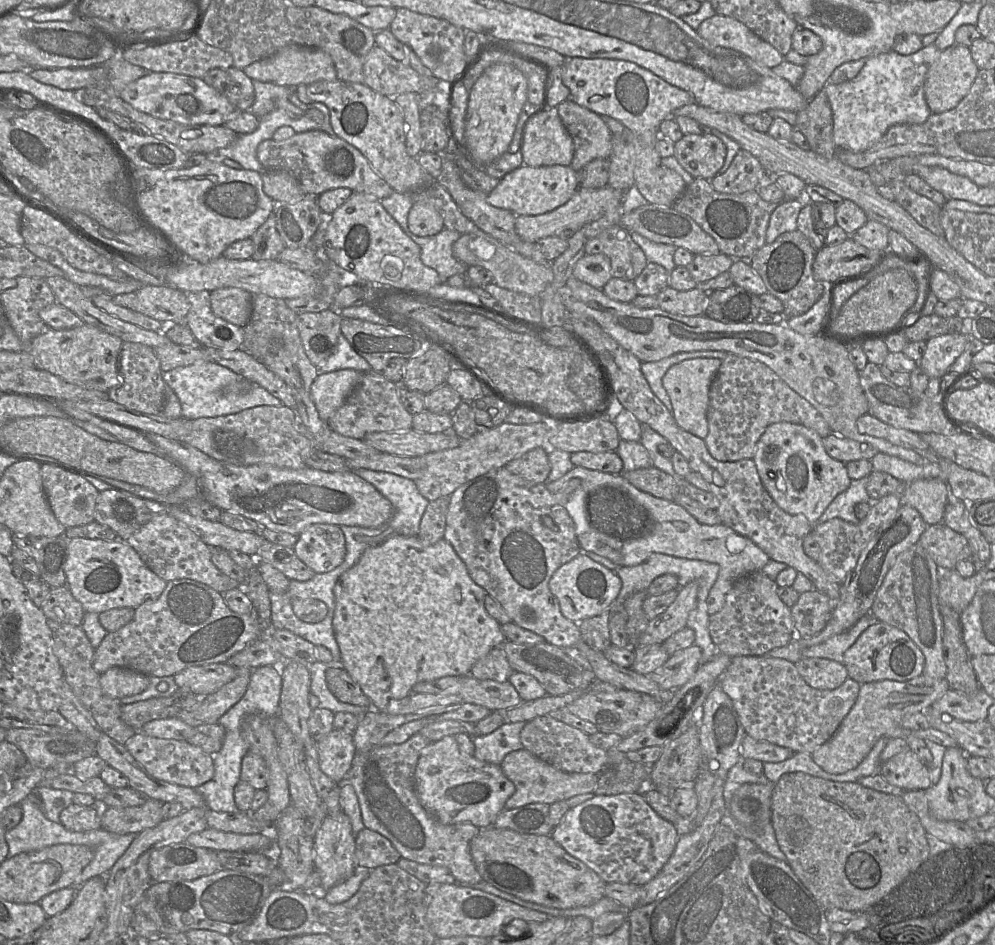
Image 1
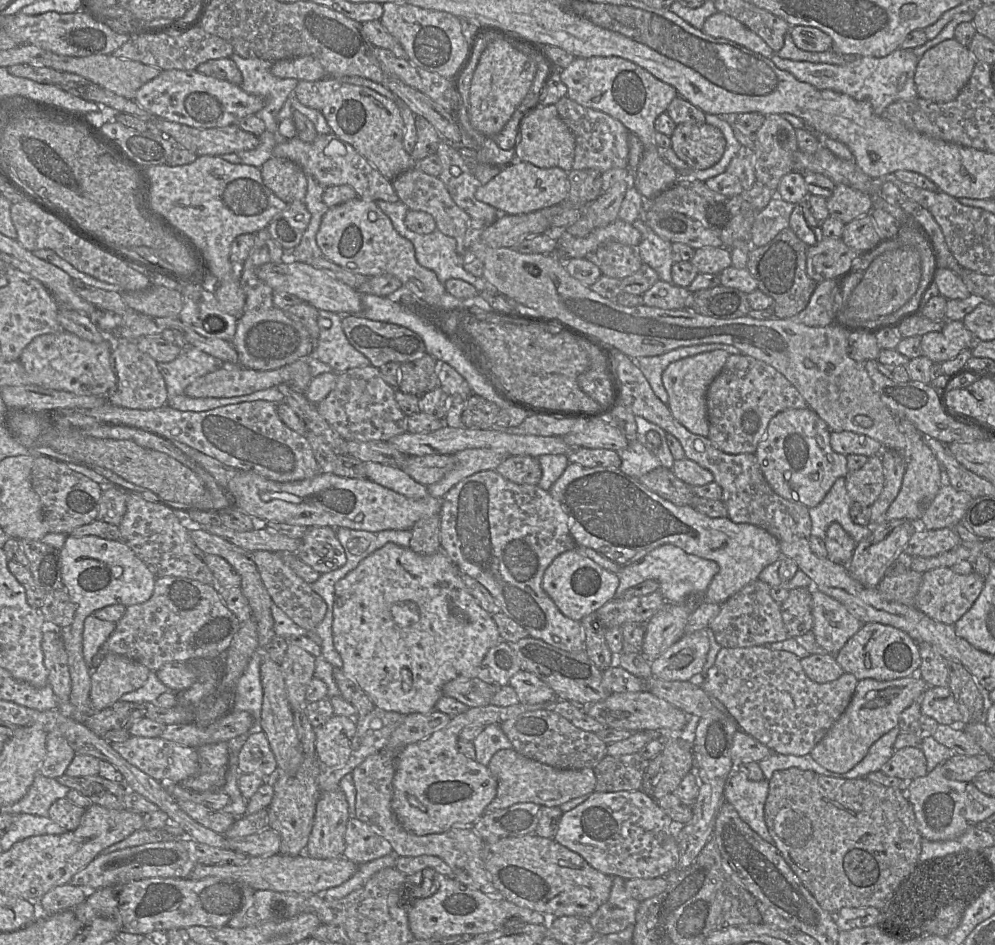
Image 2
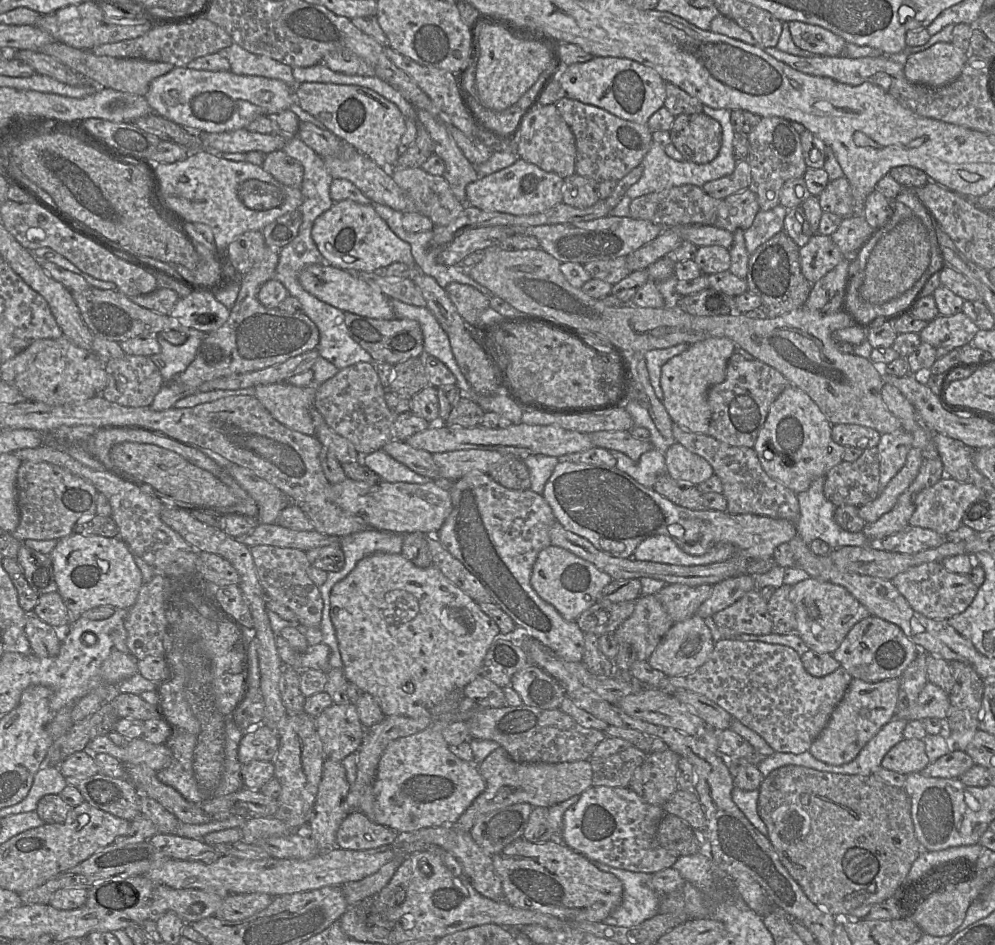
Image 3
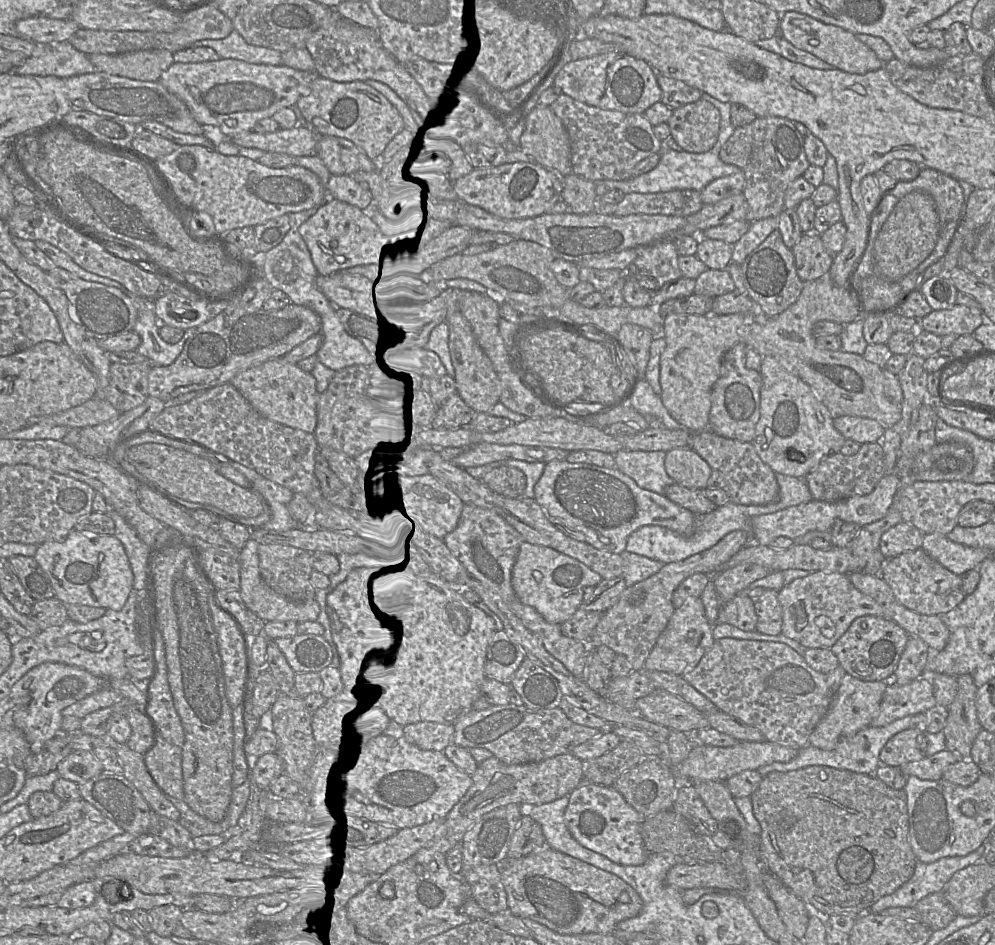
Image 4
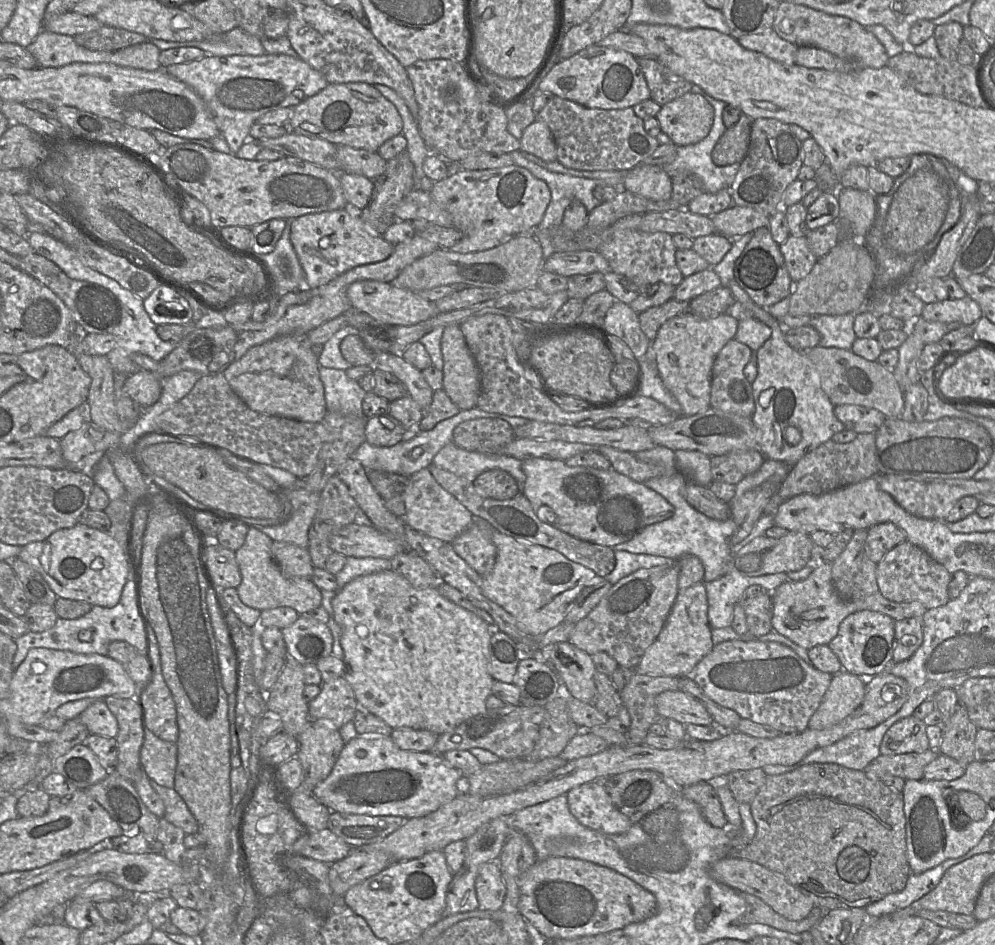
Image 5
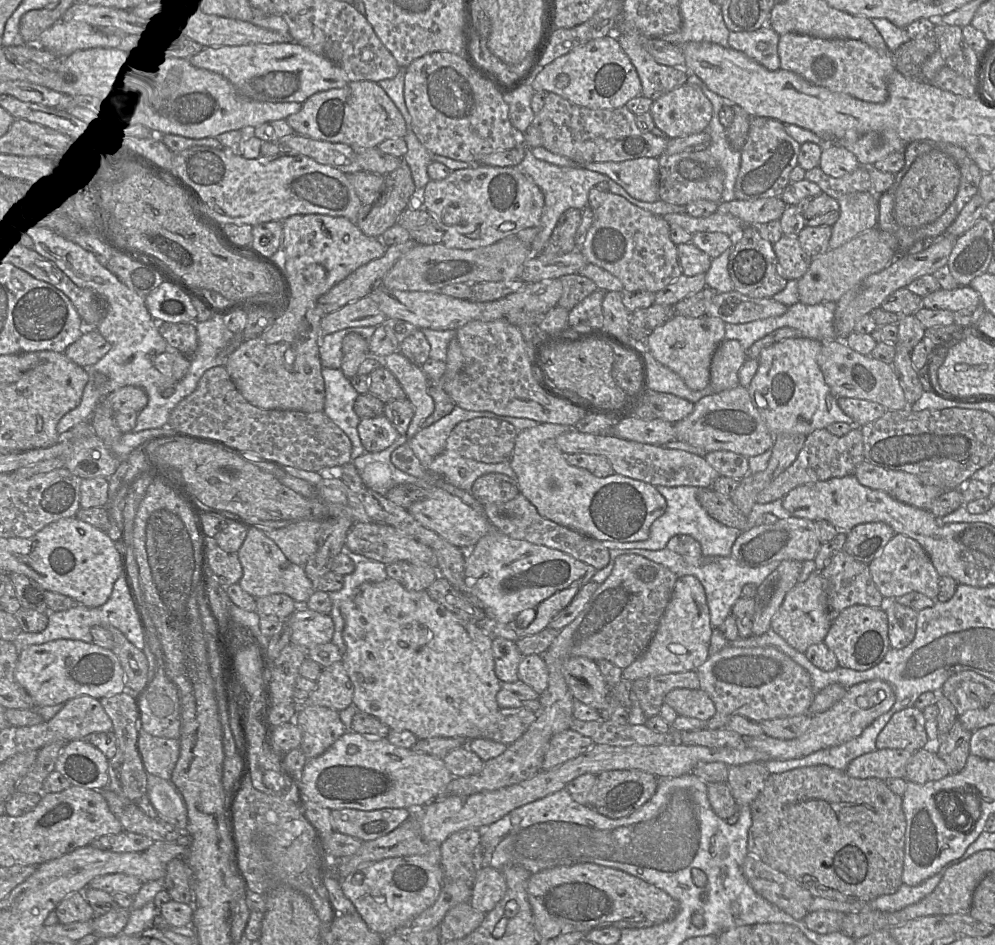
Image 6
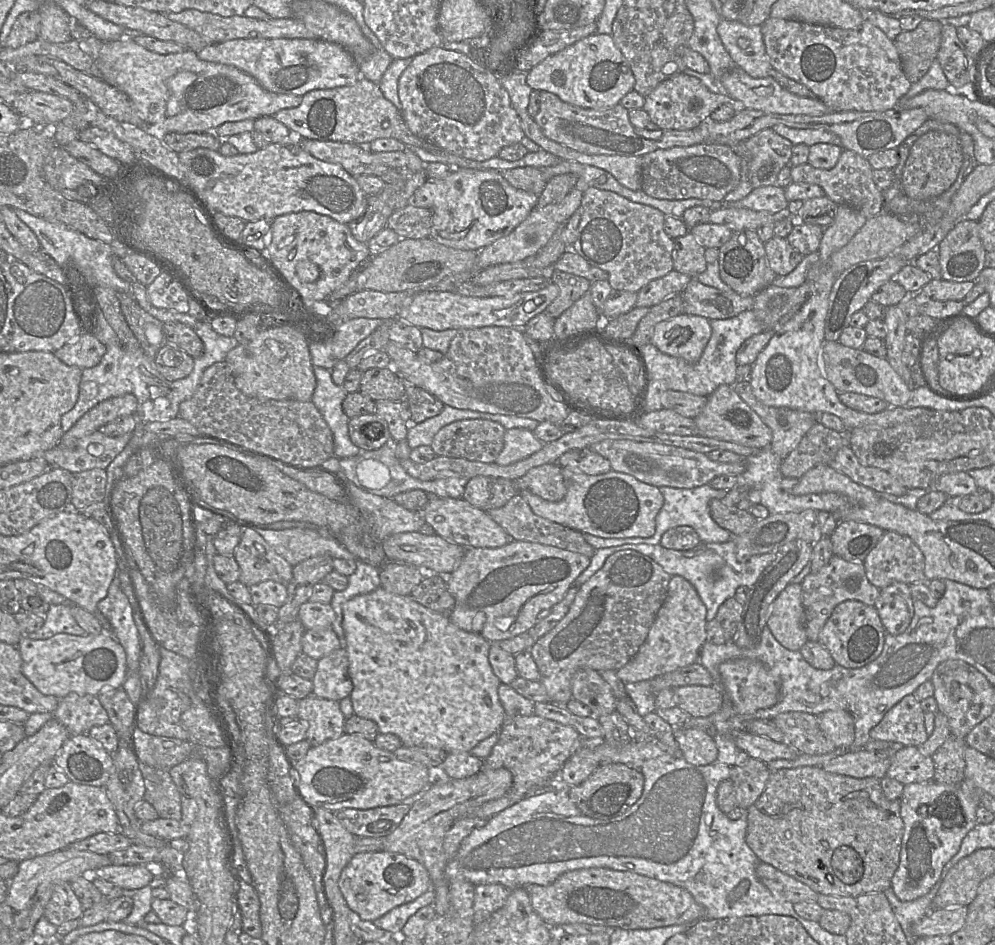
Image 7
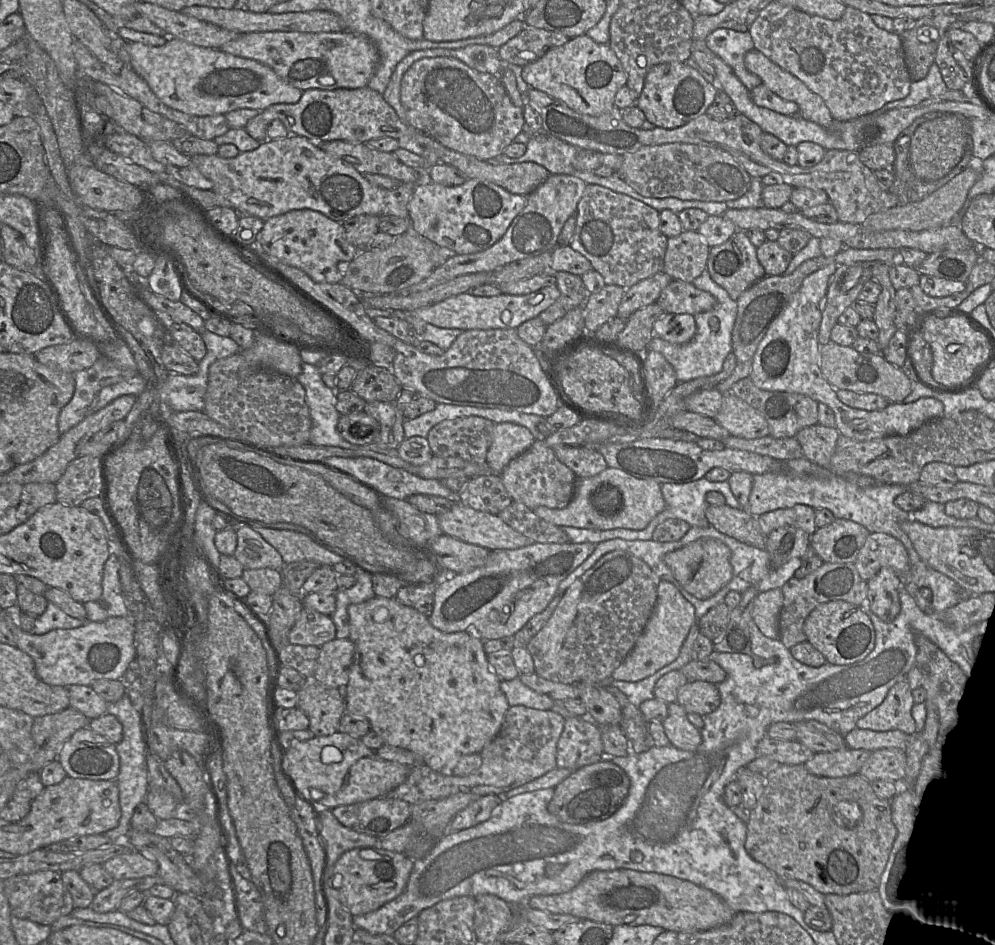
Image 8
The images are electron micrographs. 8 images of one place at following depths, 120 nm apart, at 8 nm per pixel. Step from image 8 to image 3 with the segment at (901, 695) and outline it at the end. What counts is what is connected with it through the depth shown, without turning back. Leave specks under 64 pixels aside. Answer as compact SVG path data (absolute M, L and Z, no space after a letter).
M903 739L883 757L881 767L902 775L920 773L930 764L922 739Z

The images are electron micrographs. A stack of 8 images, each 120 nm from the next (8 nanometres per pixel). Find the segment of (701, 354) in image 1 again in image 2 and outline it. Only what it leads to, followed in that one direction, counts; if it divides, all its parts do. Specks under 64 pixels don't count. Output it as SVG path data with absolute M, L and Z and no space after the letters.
M712 343L680 347L658 356L641 357L633 360L646 377L655 395L668 406L669 397L662 381L662 374L668 365L683 358L718 349L726 350L730 355L743 354L742 351L732 345Z

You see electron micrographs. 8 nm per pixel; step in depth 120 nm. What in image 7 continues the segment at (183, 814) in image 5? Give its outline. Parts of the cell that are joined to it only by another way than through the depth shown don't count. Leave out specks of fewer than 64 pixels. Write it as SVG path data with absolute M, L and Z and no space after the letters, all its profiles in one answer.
M139 762L144 779L144 800L157 811L159 818L182 819L181 796L169 772Z

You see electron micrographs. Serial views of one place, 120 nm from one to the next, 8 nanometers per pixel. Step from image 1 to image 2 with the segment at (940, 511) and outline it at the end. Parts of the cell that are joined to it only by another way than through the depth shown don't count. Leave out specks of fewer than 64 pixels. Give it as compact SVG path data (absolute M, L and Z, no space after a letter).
M898 419L898 426L907 439L907 445L903 451L906 470L900 491L886 511L885 521L904 519L918 525L926 506L934 499L943 484L946 483L944 471L932 450L924 442L924 434L912 422L906 419Z

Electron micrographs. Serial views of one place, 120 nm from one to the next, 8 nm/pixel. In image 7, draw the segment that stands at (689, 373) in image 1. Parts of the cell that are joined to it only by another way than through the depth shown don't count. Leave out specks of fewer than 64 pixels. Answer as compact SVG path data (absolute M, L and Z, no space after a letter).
M677 315L656 324L650 343L667 355L695 363L712 334L709 321L697 315Z

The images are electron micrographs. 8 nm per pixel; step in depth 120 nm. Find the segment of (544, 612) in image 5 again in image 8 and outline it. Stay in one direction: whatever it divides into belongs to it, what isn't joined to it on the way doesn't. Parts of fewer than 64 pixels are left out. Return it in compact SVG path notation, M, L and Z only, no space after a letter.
M532 543L518 549L490 551L484 565L466 573L445 575L436 583L433 610L429 622L444 633L465 631L470 625L480 632L481 640L513 636L533 616L542 612L554 598L558 586L595 550L594 543Z

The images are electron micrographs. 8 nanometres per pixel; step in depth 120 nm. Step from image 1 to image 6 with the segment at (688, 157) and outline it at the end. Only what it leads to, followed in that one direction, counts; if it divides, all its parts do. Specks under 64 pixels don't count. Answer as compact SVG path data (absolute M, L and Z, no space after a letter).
M686 82L654 100L649 113L656 127L674 139L705 131L713 105L698 85Z

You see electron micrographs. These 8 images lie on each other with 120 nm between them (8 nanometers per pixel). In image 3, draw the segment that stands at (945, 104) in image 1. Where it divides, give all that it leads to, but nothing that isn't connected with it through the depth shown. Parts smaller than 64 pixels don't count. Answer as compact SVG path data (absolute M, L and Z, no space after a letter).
M938 42L928 49L908 56L905 78L913 83L941 87L954 81L962 72L968 54L950 42Z

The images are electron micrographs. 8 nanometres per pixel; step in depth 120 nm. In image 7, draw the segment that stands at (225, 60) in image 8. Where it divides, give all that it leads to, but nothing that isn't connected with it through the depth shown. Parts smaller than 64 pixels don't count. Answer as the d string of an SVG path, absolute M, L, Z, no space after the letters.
M131 38L104 42L97 68L100 78L124 92L135 105L141 120L162 135L170 132L215 133L215 129L225 122L273 116L279 110L298 107L302 101L300 96L269 92L244 71L201 60L193 50L161 55Z

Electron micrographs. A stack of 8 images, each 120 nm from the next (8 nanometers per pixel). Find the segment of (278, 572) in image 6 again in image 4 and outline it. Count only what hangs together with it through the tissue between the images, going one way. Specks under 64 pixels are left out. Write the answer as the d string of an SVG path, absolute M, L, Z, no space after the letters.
M249 538L244 547L240 549L238 562L240 565L240 587L241 597L251 611L262 618L265 622L268 621L289 621L296 622L315 621L320 614L320 606L314 599L304 602L295 602L288 599L286 596L273 590L262 578L259 567L258 547L259 542L254 538Z

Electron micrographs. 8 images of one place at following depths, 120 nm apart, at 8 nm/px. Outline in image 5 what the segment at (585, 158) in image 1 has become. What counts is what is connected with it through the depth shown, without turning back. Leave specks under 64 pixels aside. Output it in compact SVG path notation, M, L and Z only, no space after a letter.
M553 96L536 114L536 120L545 122L554 137L557 161L567 168L580 171L629 171L642 164L660 145L644 129L644 122L632 107L624 109L587 108L574 101Z

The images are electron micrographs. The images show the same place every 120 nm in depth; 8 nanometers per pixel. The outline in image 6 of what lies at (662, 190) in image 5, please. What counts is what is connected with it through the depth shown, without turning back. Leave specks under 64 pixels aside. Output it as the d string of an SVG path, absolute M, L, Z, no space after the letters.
M643 157L623 162L591 162L591 163L577 163L577 164L582 164L582 168L609 176L613 181L619 184L629 195L631 195L635 199L638 199L643 202L655 202L660 199L659 161L657 158Z

